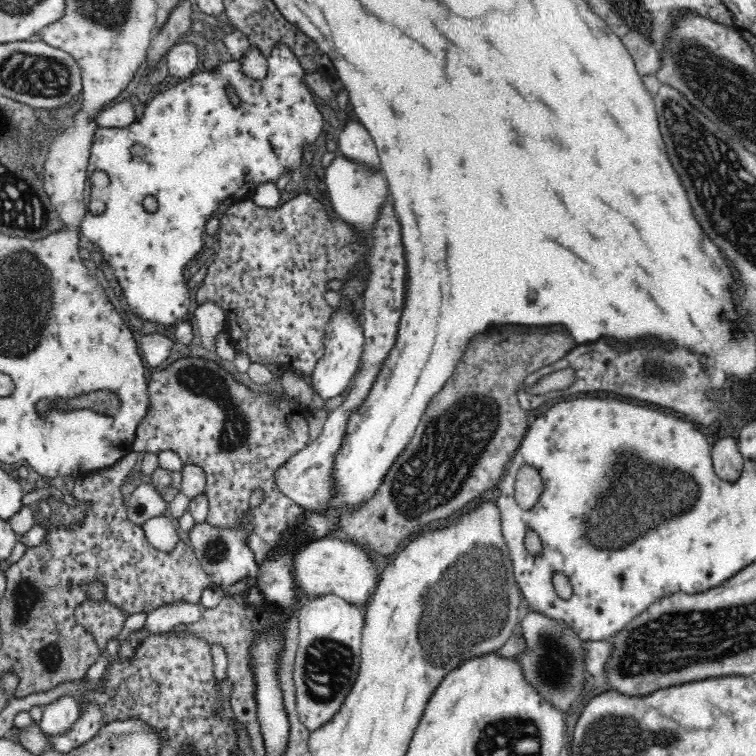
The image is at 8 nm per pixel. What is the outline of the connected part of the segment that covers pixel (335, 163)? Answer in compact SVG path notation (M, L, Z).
M338 155L326 169L326 184L334 211L342 219L346 219L350 223L363 224L370 229L373 225L374 215L377 214L376 206L380 206L382 198L388 196L390 199L381 174L375 177L365 176L363 170L357 168L356 164L352 164L352 161Z

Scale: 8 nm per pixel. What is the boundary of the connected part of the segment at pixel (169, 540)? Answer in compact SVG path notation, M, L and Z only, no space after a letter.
M152 516L152 518L144 520L139 527L140 531L144 533L146 541L161 551L172 550L181 533L175 524L175 517L172 516Z

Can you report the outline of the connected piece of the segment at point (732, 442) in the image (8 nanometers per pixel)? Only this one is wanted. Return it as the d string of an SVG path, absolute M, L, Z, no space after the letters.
M733 438L716 440L711 446L713 469L718 478L723 481L734 482L741 474L743 460L740 443Z

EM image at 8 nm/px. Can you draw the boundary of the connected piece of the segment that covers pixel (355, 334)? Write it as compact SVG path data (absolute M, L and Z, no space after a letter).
M337 309L337 314L338 316L328 326L326 355L316 364L308 380L312 393L322 402L332 400L346 390L363 355L365 336L363 335L363 327L360 325L361 319L355 318L344 309Z

